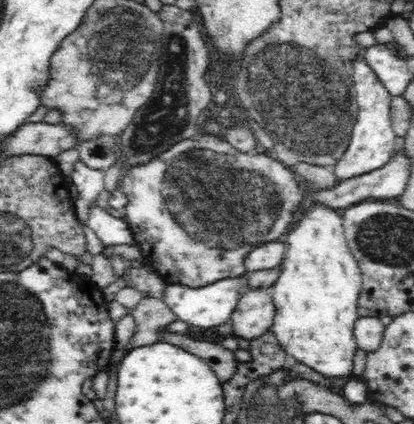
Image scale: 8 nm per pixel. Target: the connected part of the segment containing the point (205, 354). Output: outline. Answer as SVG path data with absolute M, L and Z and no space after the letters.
M164 332L162 335L167 344L184 347L188 353L194 353L202 361L206 361L221 382L226 381L232 375L235 367L241 365L234 358L233 351L228 350L220 343L193 340L182 334L172 332Z

